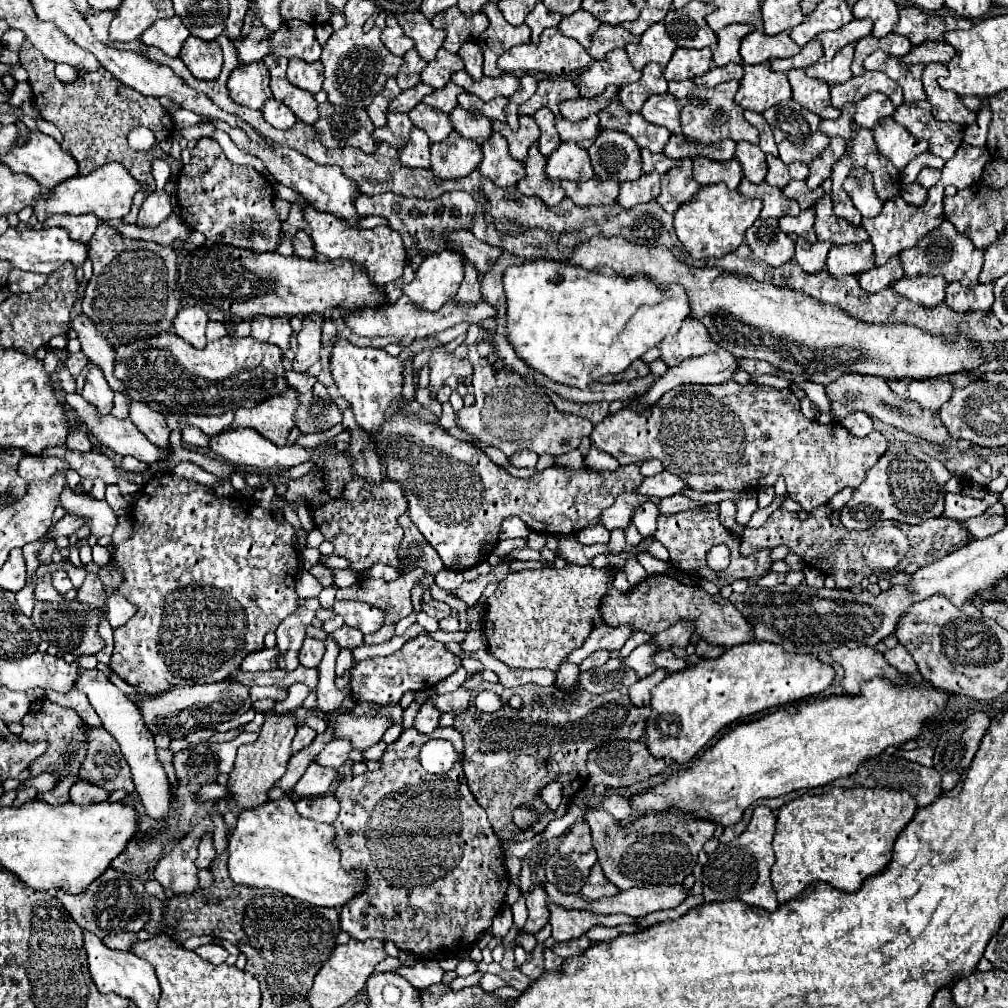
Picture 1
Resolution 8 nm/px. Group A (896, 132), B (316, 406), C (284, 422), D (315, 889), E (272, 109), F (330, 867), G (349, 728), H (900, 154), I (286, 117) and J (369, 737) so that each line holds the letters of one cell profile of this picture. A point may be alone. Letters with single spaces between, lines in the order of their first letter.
A H
B
C
D F
E I
G J

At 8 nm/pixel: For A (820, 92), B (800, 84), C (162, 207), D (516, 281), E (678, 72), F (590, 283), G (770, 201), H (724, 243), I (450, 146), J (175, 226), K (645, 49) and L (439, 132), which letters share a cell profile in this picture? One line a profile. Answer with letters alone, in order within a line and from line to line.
A B
C
D F
E
G
H
I
J
K
L

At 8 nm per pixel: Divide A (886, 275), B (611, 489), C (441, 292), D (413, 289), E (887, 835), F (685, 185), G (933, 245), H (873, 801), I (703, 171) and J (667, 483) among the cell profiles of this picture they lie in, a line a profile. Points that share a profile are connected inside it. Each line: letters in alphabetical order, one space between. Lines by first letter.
A
B
C D
E H
F
G
I
J

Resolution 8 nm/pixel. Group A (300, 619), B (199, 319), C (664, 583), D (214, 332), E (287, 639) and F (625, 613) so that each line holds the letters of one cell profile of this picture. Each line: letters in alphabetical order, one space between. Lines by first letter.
A E
B
C F
D

